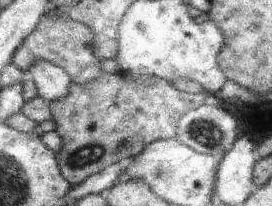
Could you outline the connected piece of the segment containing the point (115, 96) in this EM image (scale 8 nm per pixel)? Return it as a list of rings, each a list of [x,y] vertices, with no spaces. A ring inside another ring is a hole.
[[[103,74],[93,84],[87,82],[79,86],[72,83],[70,93],[65,98],[48,102],[53,114],[52,120],[58,125],[56,130],[63,138],[62,152],[56,154],[59,172],[70,186],[81,184],[87,176],[102,172],[120,160],[135,158],[147,144],[159,138],[173,138],[179,118],[185,112],[204,105],[203,102],[207,98],[205,92],[201,94],[179,92],[164,79],[155,78],[153,88],[123,78],[127,76]],[[131,124],[137,124],[135,134]]]

